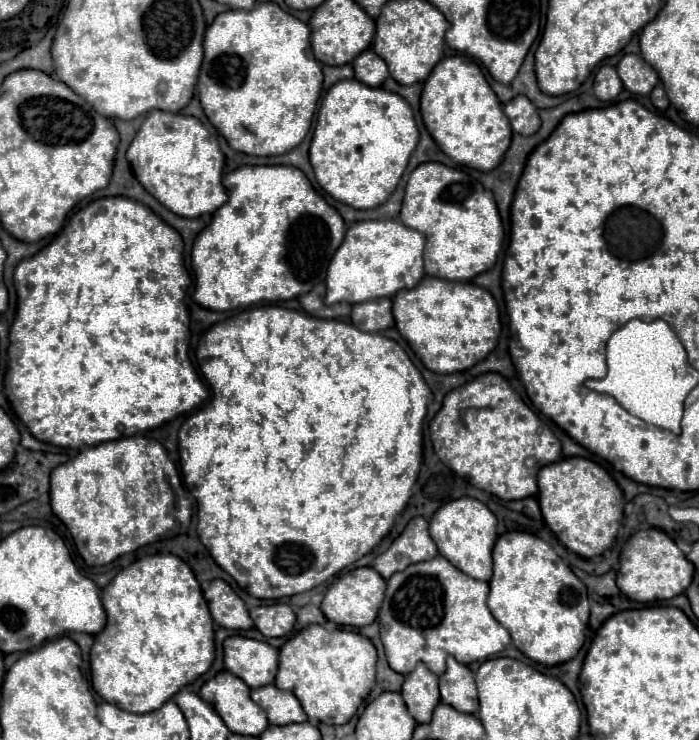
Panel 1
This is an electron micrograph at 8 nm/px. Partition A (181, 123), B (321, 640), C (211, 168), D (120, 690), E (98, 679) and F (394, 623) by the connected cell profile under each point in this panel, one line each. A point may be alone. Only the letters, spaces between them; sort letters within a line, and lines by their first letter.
A C
B
D E
F

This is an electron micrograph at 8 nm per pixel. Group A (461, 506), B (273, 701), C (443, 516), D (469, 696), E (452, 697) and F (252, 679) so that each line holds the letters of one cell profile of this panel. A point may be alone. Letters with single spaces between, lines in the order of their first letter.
A C
B
D E
F

